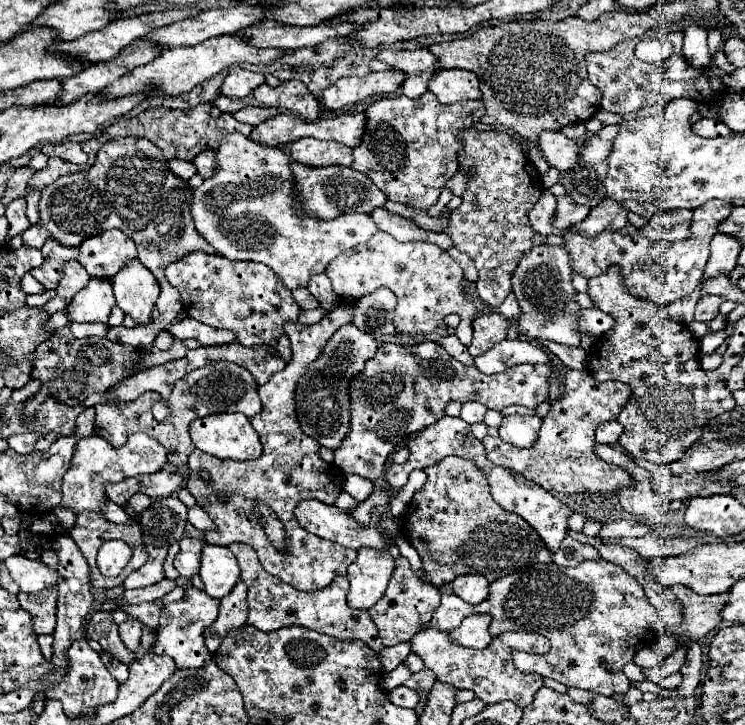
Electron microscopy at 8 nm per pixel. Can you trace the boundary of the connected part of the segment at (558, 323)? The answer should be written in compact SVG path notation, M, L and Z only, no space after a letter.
M540 245L534 247L528 255L524 255L524 261L520 261L520 267L512 279L512 291L522 309L518 327L528 339L548 339L568 347L580 347L584 351L592 347L594 337L582 333L578 327L580 305L576 301L576 289L572 287L572 275L572 257L564 247Z

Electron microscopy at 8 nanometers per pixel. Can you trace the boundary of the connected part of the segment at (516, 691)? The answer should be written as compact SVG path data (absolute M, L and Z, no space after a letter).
M424 629L412 637L412 651L420 655L425 667L431 669L436 678L448 685L454 685L456 689L470 689L476 693L478 699L484 703L500 703L500 701L514 701L522 709L528 707L534 701L536 691L542 687L542 677L534 673L522 673L512 663L512 649L528 651L528 653L546 653L548 651L548 639L544 635L536 633L504 633L492 639L492 647L478 651L478 649L464 649L450 643L448 633L438 629Z

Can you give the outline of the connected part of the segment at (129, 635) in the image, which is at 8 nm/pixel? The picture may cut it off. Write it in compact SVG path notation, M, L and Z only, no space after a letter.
M132 615L124 623L120 623L120 637L124 639L124 645L130 651L136 651L136 655L140 655L142 629L144 629L144 623L140 623L140 619L136 619Z

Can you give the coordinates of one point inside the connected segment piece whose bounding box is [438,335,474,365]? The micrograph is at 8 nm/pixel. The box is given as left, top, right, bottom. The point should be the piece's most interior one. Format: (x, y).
(452, 344)

